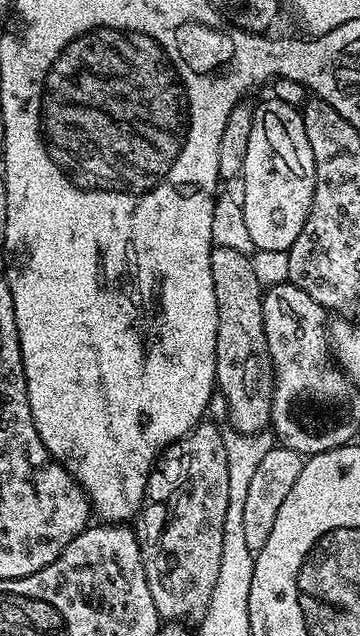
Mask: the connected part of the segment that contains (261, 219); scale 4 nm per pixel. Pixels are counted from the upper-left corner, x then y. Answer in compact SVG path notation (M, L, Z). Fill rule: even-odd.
M264 100L255 105L243 180L242 203L254 248L269 254L287 252L294 238L302 234L302 226L310 214L316 171L314 150L310 150L310 142L306 138L304 117L286 101Z

